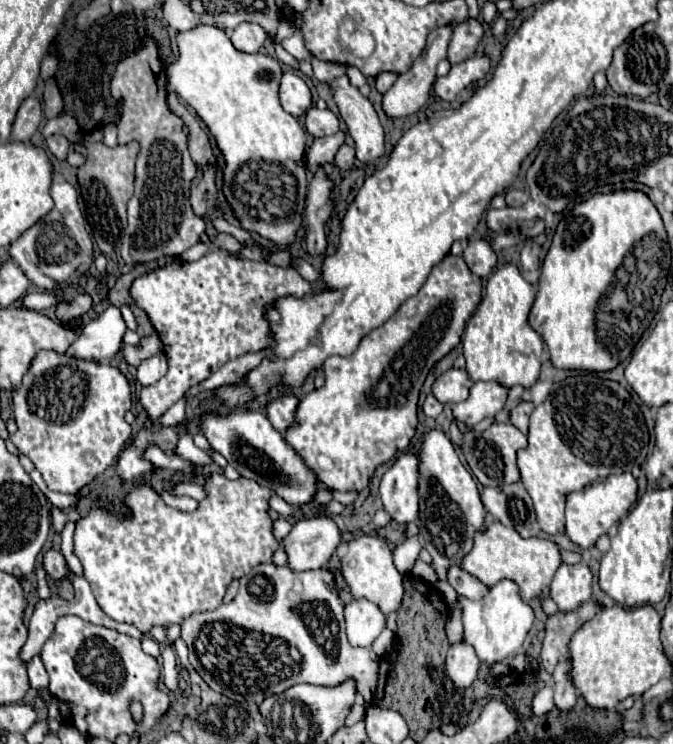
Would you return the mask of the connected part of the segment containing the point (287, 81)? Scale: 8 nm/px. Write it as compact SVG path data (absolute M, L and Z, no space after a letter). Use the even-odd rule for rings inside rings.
M287 70L279 82L279 102L291 116L303 116L311 106L311 92L301 76Z

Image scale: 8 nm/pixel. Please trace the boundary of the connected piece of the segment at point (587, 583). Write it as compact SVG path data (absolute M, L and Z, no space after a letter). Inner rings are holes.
M561 564L551 582L551 598L559 610L573 612L593 596L593 574L585 564Z

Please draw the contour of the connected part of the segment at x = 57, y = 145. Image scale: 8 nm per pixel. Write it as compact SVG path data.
M49 136L47 138L47 146L49 146L49 150L53 152L53 156L57 156L59 160L63 160L63 158L67 158L67 152L69 152L69 140L67 138L63 138L63 136Z

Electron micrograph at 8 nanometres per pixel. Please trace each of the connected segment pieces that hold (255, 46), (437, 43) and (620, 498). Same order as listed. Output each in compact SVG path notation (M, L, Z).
M253 22L239 24L231 34L231 42L235 44L235 48L239 48L241 52L251 52L251 54L259 52L265 40L267 40L267 32Z
M445 24L435 28L429 38L427 38L427 46L421 52L421 56L413 62L413 66L405 72L399 74L397 82L389 88L389 92L385 94L385 112L391 118L399 118L399 116L409 116L413 112L417 112L427 100L429 100L429 92L431 92L433 82L435 82L435 68L439 64L439 60L447 58L447 48L449 48L449 40L453 36L453 24Z
M623 472L617 476L607 476L605 480L593 482L583 490L571 492L565 502L565 532L573 544L579 548L591 548L601 534L607 534L613 524L617 524L623 516L627 516L631 504L637 498L637 480L631 472Z

